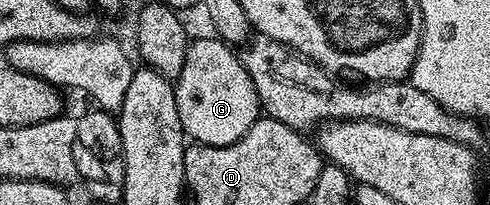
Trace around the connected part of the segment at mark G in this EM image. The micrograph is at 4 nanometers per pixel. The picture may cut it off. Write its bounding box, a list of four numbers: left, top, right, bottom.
[173,37,262,147]

